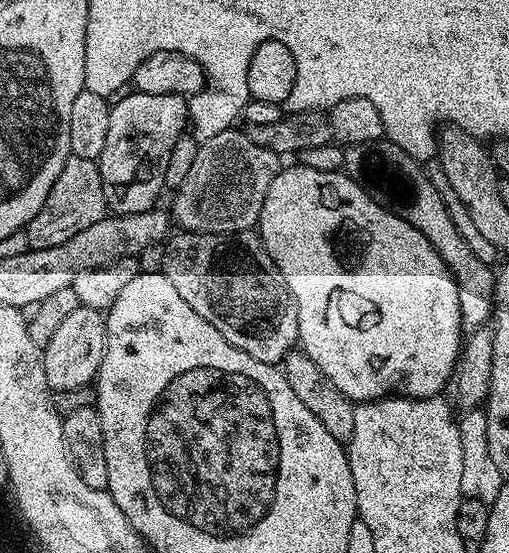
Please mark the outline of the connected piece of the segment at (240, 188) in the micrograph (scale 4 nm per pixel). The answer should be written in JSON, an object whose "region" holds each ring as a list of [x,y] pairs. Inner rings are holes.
{"region":[[[234,128],[200,143],[195,160],[183,184],[176,187],[171,218],[182,231],[191,234],[240,234],[254,229],[261,221],[263,200],[271,180],[282,169],[282,159],[251,141],[248,133]]]}

